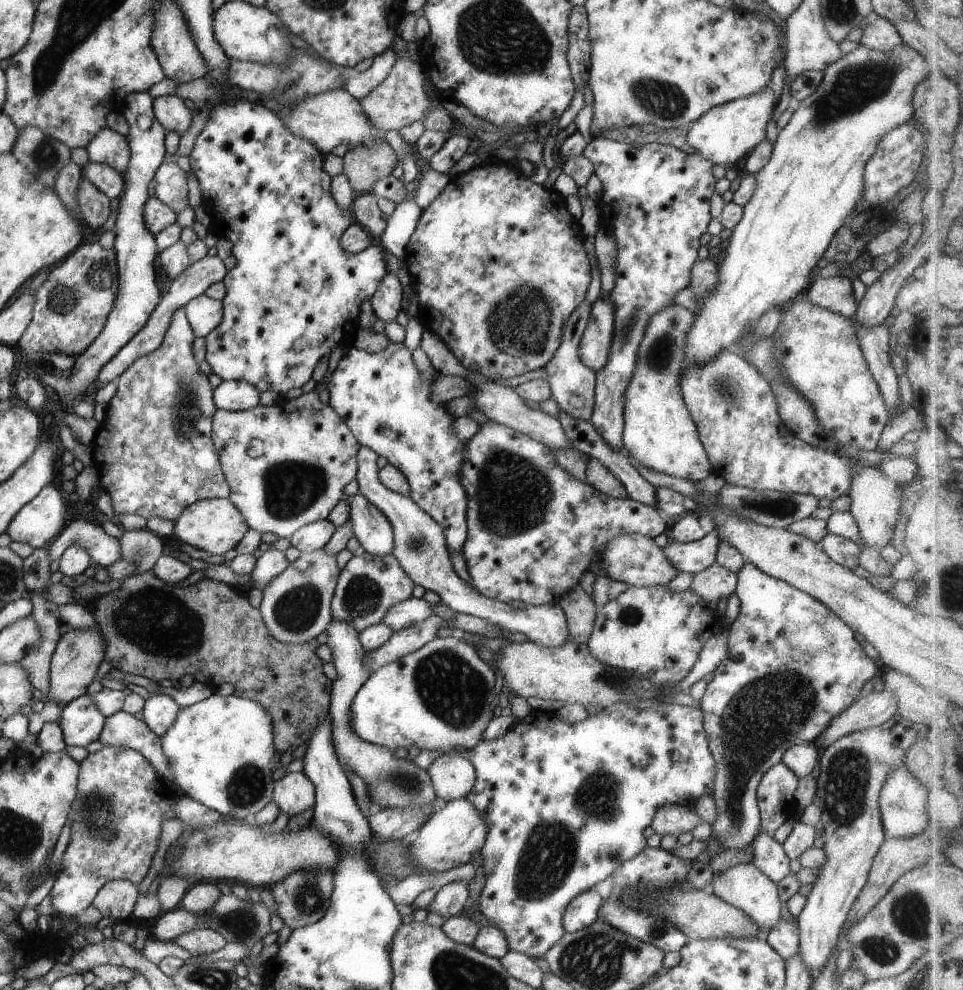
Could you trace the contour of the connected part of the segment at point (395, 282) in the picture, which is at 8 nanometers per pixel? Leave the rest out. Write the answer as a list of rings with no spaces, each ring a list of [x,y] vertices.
[[[388,271],[377,284],[377,290],[371,294],[370,306],[374,316],[383,320],[383,323],[396,320],[402,301],[401,294],[402,288],[396,274]]]

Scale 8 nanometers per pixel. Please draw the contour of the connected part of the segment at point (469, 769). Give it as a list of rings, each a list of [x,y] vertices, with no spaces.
[[[443,753],[426,769],[436,797],[442,801],[461,799],[475,784],[473,766],[465,756]]]

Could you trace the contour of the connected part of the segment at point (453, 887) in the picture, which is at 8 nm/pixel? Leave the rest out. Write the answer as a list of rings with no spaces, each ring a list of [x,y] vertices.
[[[461,882],[445,884],[433,896],[426,907],[427,913],[436,914],[447,920],[453,916],[460,915],[467,900],[467,888]]]

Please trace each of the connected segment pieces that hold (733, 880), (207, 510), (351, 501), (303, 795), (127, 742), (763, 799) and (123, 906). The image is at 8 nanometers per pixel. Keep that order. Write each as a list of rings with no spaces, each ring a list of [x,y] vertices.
[[[751,862],[740,863],[727,868],[725,872],[715,874],[708,890],[721,901],[741,910],[753,924],[757,924],[762,938],[769,934],[769,930],[777,924],[780,918],[781,902],[777,895],[776,884],[761,874]]]
[[[227,498],[202,499],[189,504],[181,514],[173,520],[173,532],[177,542],[187,544],[208,555],[221,555],[232,550],[235,544],[243,538],[248,528],[245,526],[239,510],[233,507]]]
[[[360,493],[347,497],[343,495],[342,499],[347,502],[352,534],[359,543],[360,551],[364,551],[372,556],[391,554],[391,550],[393,550],[393,534],[385,516],[377,508],[374,508]]]
[[[303,772],[283,774],[273,782],[272,800],[279,811],[289,817],[311,808],[314,802],[314,787]]]
[[[118,711],[105,718],[98,742],[103,746],[123,746],[141,754],[152,768],[168,781],[173,781],[169,764],[161,754],[161,742],[142,720]]]
[[[777,762],[769,768],[757,782],[755,798],[760,816],[760,829],[773,833],[785,820],[794,818],[797,805],[793,792],[798,778]]]
[[[124,879],[108,881],[95,894],[92,905],[101,914],[101,918],[111,917],[115,922],[123,922],[133,912],[137,889],[137,886]]]

